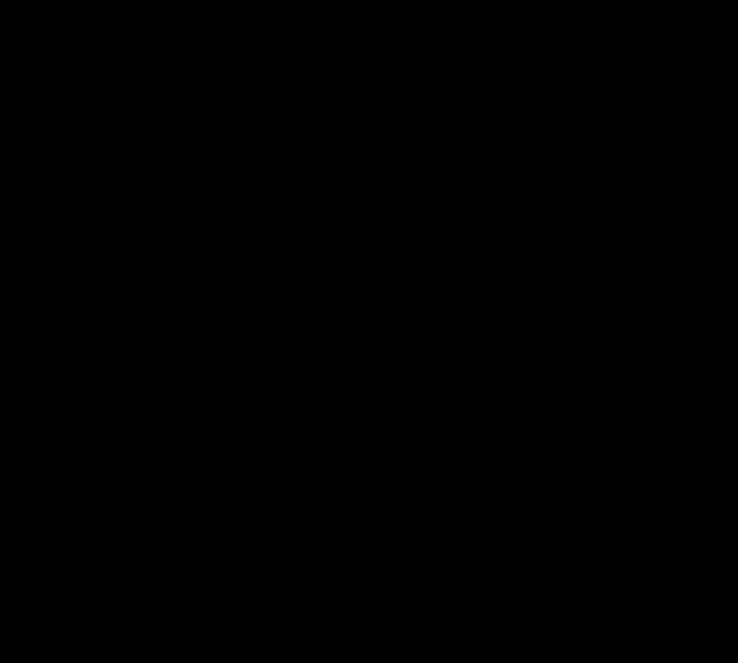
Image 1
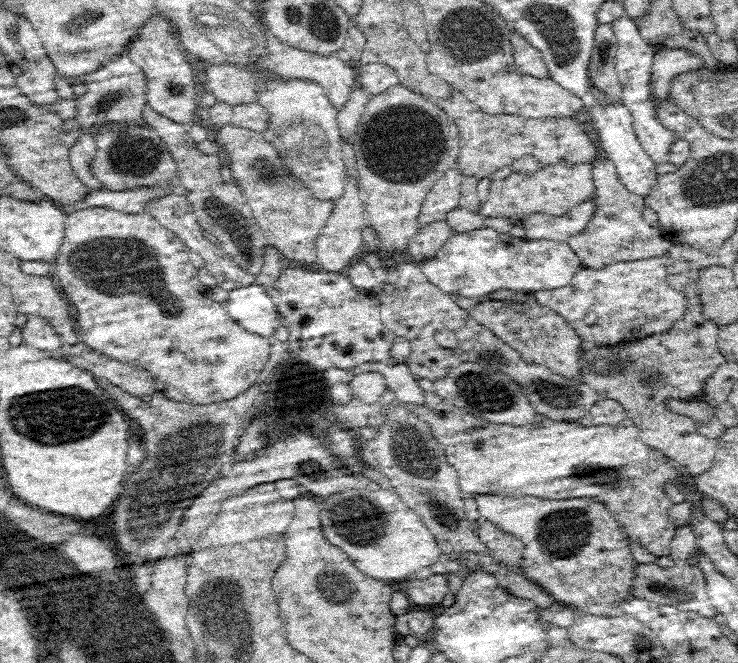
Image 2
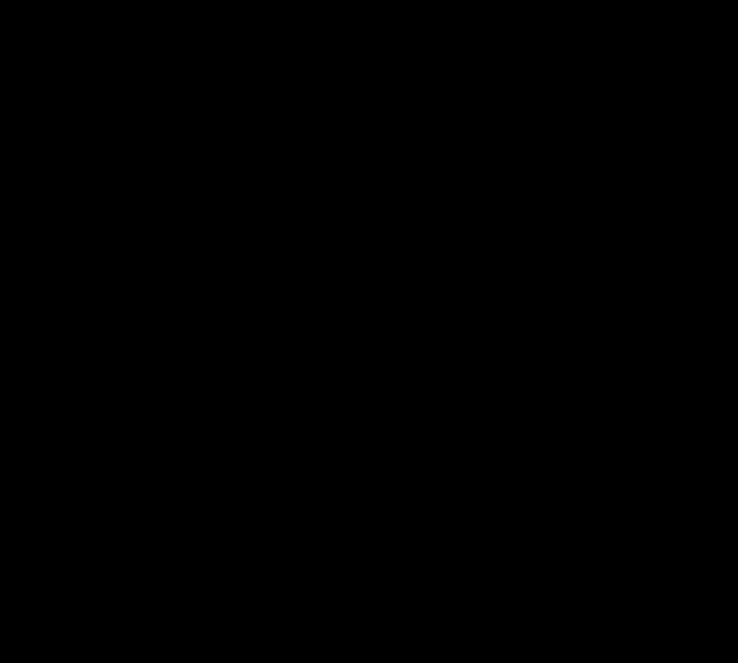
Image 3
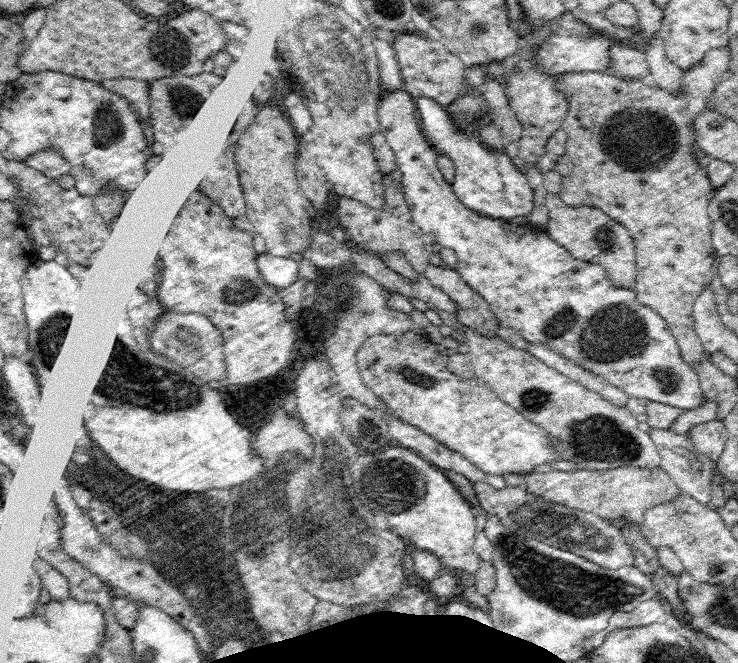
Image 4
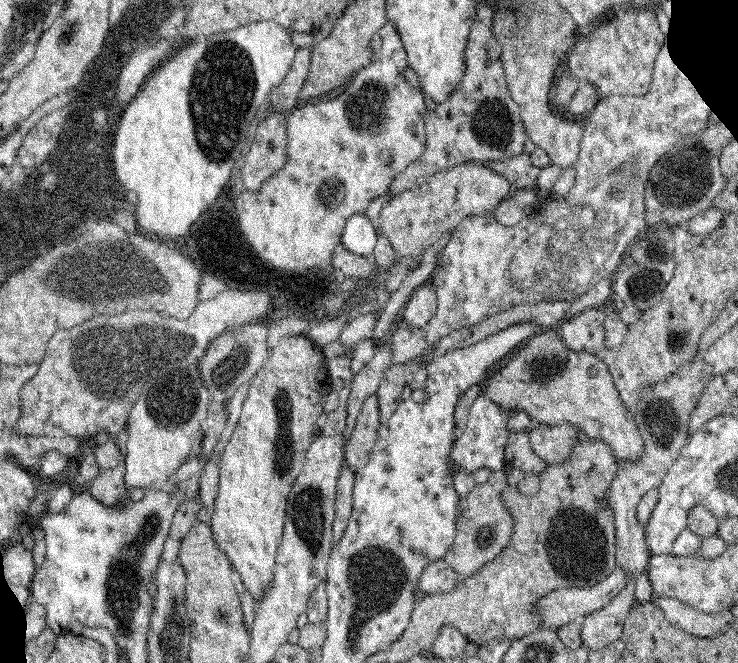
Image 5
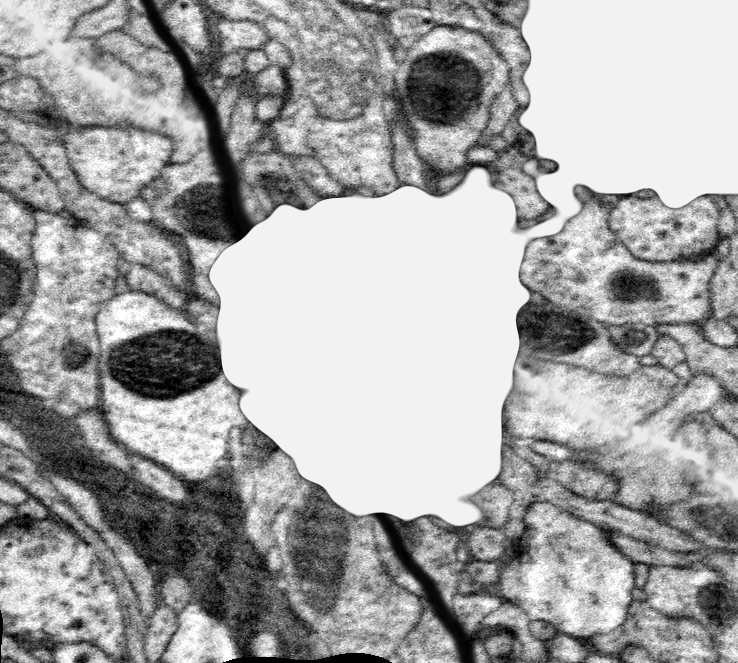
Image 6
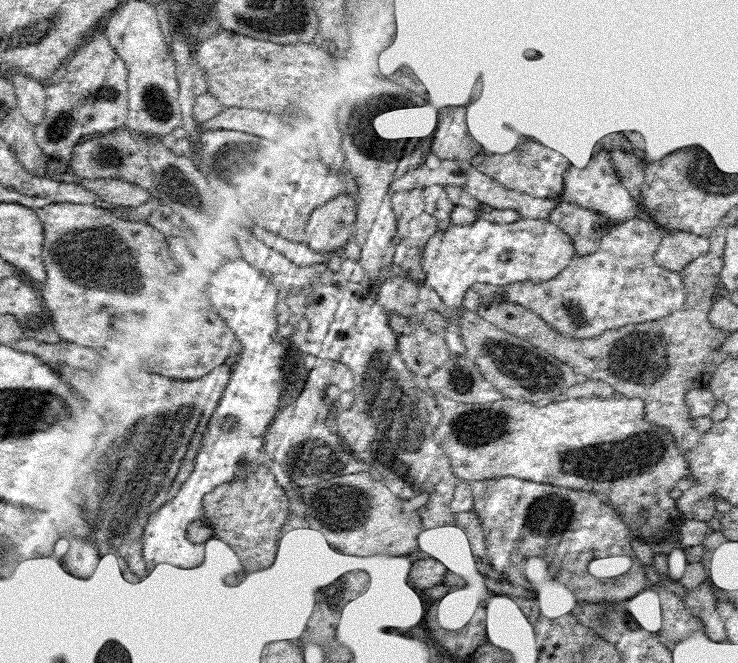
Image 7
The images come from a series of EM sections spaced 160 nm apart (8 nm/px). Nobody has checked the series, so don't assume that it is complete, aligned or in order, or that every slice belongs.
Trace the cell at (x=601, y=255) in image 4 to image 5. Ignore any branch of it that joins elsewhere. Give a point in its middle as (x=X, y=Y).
(x=485, y=527)

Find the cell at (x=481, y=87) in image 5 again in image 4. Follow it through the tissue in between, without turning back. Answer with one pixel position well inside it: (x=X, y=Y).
(x=181, y=104)

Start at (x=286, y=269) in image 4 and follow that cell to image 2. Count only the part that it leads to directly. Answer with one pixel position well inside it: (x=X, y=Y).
(x=250, y=306)

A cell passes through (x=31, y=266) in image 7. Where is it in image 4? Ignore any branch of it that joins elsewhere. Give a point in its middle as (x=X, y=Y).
(x=99, y=133)

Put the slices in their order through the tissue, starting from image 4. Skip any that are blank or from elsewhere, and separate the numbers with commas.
4, 5, 6, 2, 7

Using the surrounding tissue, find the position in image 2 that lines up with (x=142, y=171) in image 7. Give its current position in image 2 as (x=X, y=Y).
(x=146, y=165)

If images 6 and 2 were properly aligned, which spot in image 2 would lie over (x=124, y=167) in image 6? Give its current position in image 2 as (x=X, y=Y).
(x=50, y=227)

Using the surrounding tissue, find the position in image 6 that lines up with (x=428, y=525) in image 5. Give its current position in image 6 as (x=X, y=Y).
(x=603, y=232)

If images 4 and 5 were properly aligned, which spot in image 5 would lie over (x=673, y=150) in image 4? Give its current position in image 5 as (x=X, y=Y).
(x=565, y=605)

